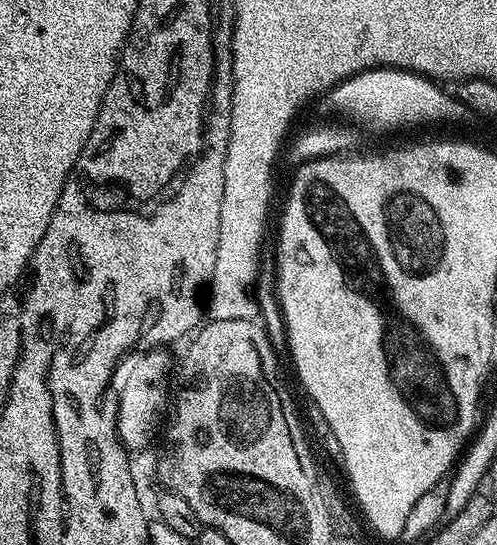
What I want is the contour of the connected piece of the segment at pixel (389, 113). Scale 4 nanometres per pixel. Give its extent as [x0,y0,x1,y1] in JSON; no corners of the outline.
[325,68,476,130]

